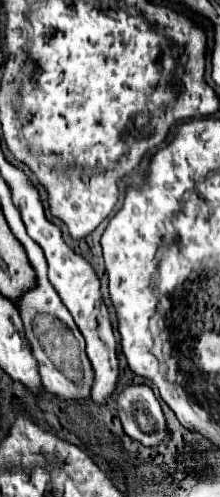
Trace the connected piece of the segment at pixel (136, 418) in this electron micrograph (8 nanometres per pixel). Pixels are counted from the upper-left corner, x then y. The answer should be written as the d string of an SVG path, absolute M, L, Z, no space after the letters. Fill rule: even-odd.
M145 385L127 387L117 395L119 417L125 433L145 447L163 443L167 425L159 401Z

